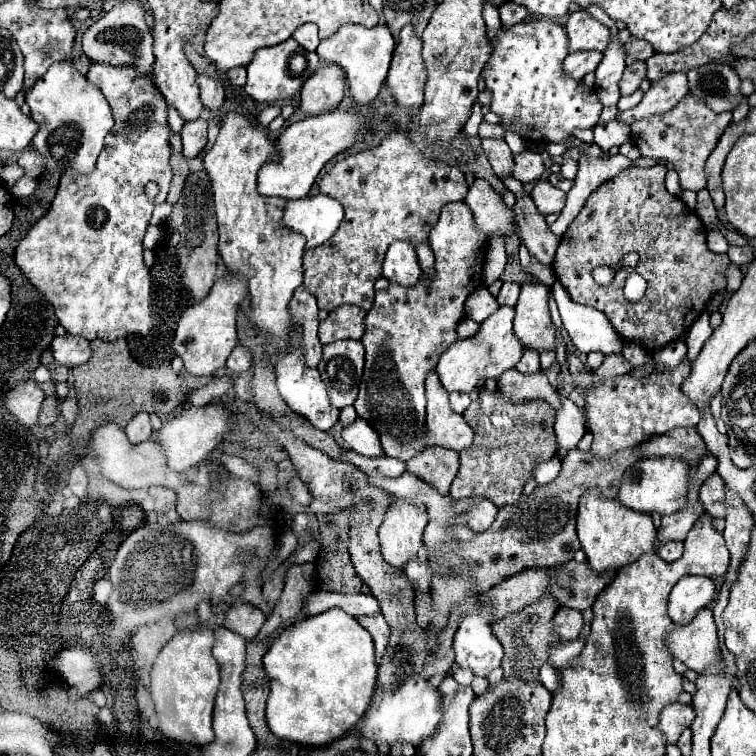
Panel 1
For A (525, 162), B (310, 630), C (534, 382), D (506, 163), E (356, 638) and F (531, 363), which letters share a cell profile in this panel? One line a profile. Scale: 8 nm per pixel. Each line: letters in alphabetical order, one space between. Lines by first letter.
A
B E
C
D
F

